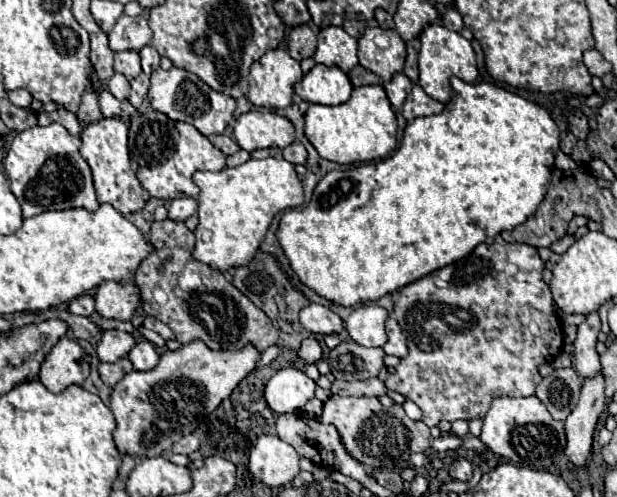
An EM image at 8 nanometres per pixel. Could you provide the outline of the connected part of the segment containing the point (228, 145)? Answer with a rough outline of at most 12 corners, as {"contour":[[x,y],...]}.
{"contour":[[225,134],[209,136],[223,154],[235,154],[239,146]]}

